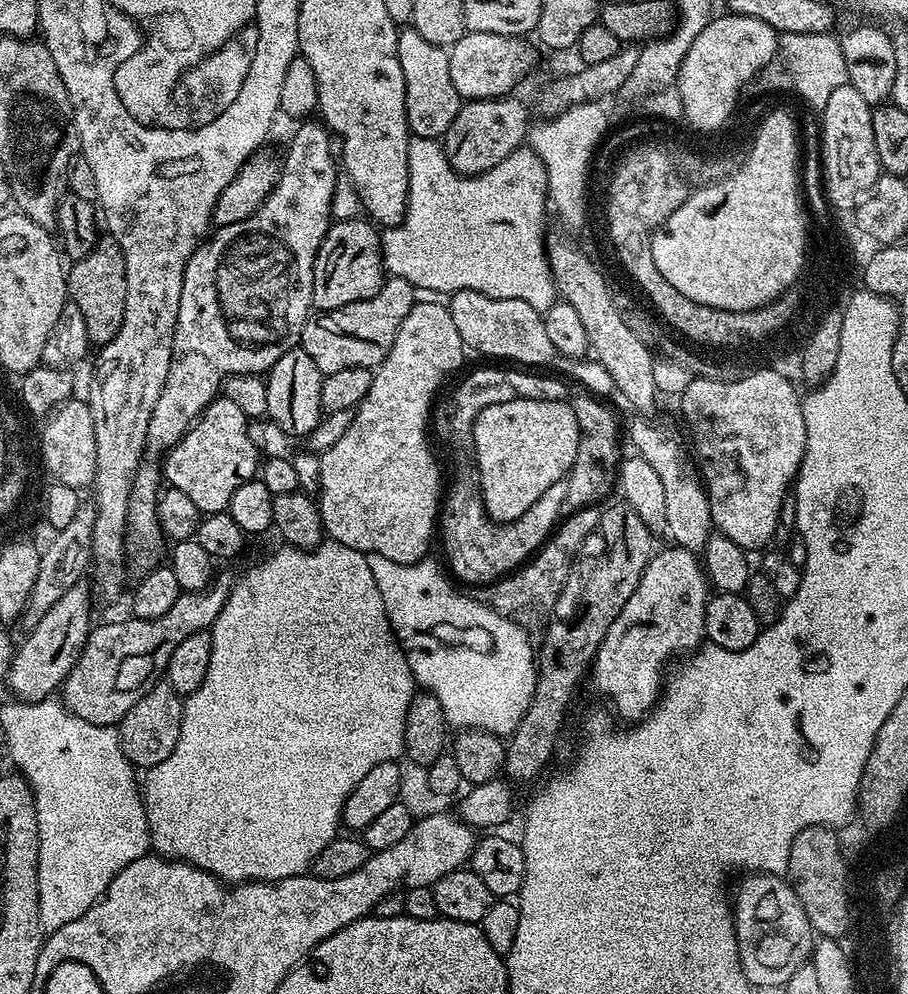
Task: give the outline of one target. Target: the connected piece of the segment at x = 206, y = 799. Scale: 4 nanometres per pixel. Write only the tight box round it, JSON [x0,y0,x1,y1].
[142,538,418,885]

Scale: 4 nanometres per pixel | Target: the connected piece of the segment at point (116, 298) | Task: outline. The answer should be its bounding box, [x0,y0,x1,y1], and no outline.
[67,238,126,345]

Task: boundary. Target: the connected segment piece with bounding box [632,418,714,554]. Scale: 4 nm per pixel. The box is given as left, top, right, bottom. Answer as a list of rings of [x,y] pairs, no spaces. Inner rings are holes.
[[[636,418],[632,424],[632,444],[635,451],[658,474],[662,490],[666,497],[666,522],[664,528],[672,535],[671,543],[688,552],[703,553],[708,539],[714,534],[710,518],[710,502],[705,485],[695,467],[684,465],[684,456],[680,453],[680,440],[672,428],[664,424],[651,424],[651,419]]]

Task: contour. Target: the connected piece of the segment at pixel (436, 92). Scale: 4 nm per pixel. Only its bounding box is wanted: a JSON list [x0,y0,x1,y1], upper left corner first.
[397,26,464,139]

